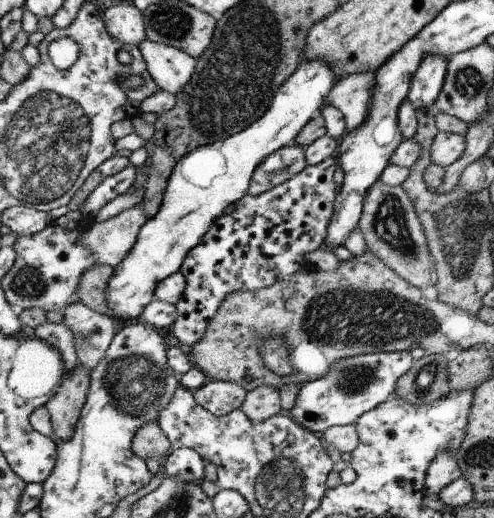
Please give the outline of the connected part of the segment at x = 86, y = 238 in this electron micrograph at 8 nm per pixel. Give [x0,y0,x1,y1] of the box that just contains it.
[82,205,147,268]

